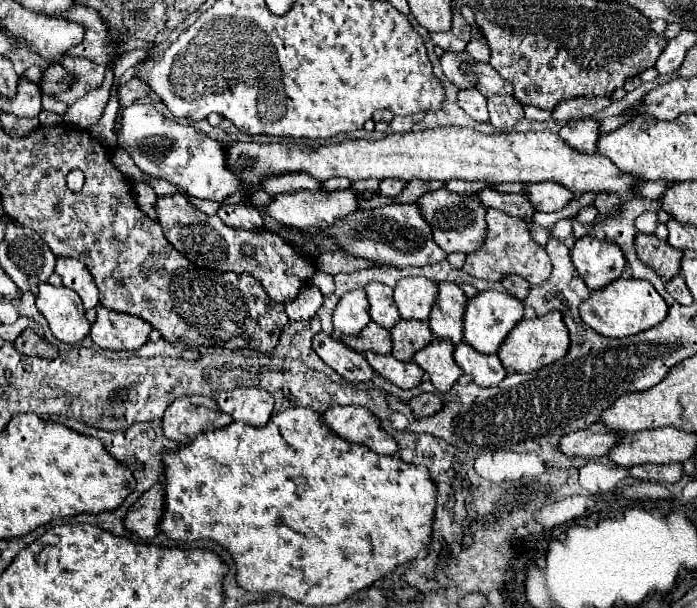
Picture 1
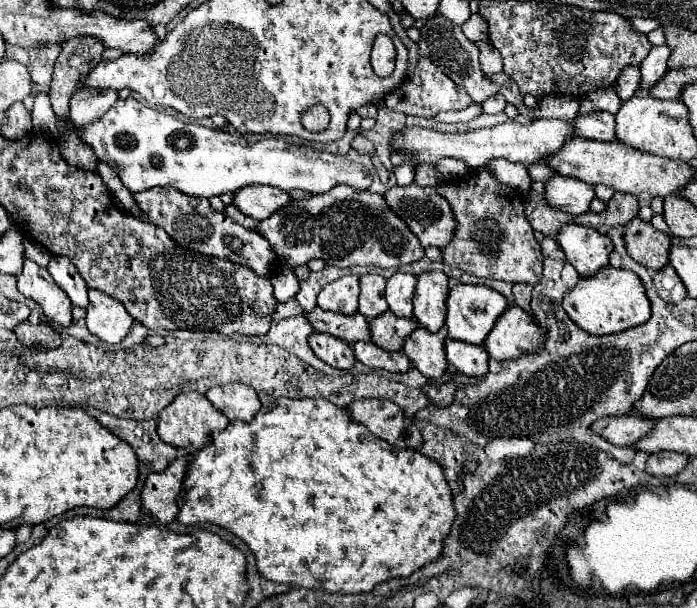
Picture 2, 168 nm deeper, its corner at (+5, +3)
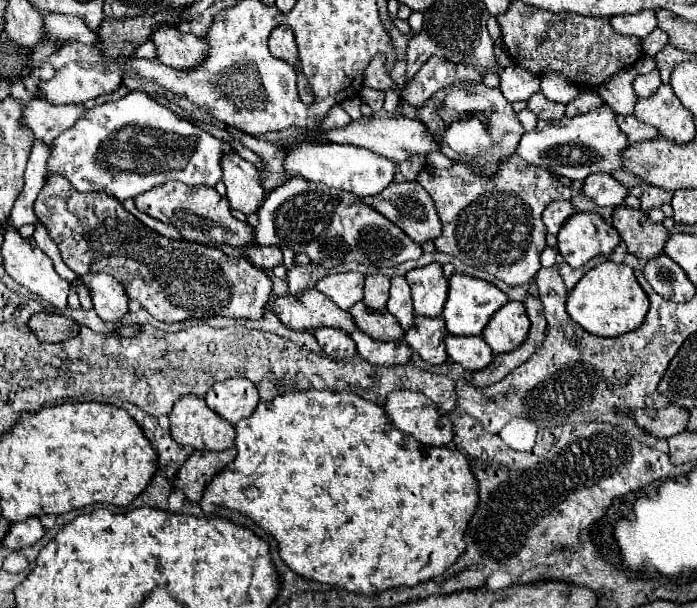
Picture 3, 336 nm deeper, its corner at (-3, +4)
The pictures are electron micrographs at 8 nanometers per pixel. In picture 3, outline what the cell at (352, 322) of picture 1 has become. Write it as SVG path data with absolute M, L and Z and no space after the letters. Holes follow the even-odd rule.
M344 272L344 274L328 274L318 284L324 296L328 296L336 306L350 310L356 302L362 300L364 290L364 274L360 272Z

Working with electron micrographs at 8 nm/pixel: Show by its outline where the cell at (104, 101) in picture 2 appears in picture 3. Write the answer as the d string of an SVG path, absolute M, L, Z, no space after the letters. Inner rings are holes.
M32 98L24 106L24 122L38 140L50 144L60 132L70 130L86 112L84 104L52 104L44 98Z

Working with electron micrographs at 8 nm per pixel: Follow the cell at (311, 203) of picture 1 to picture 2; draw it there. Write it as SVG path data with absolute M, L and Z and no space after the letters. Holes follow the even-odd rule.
M244 185L244 187L246 189L240 189L240 193L234 193L232 203L236 205L236 209L240 209L240 213L256 221L270 217L274 211L278 211L290 201L286 191L270 185Z

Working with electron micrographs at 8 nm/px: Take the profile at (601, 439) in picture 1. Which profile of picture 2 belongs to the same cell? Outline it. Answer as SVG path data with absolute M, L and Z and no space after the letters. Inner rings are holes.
M618 415L618 417L602 417L592 425L592 431L606 437L614 445L634 447L642 437L652 431L656 421L650 417L638 415Z

